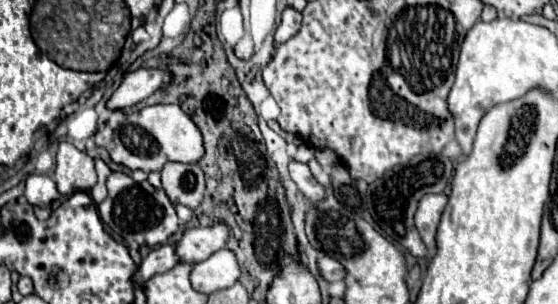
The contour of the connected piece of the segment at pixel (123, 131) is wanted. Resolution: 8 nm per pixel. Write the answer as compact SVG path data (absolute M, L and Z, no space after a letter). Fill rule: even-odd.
M156 104L146 106L140 112L132 112L114 132L114 148L110 150L110 158L130 170L162 170L166 162L198 162L204 156L202 134L194 120L176 104Z

